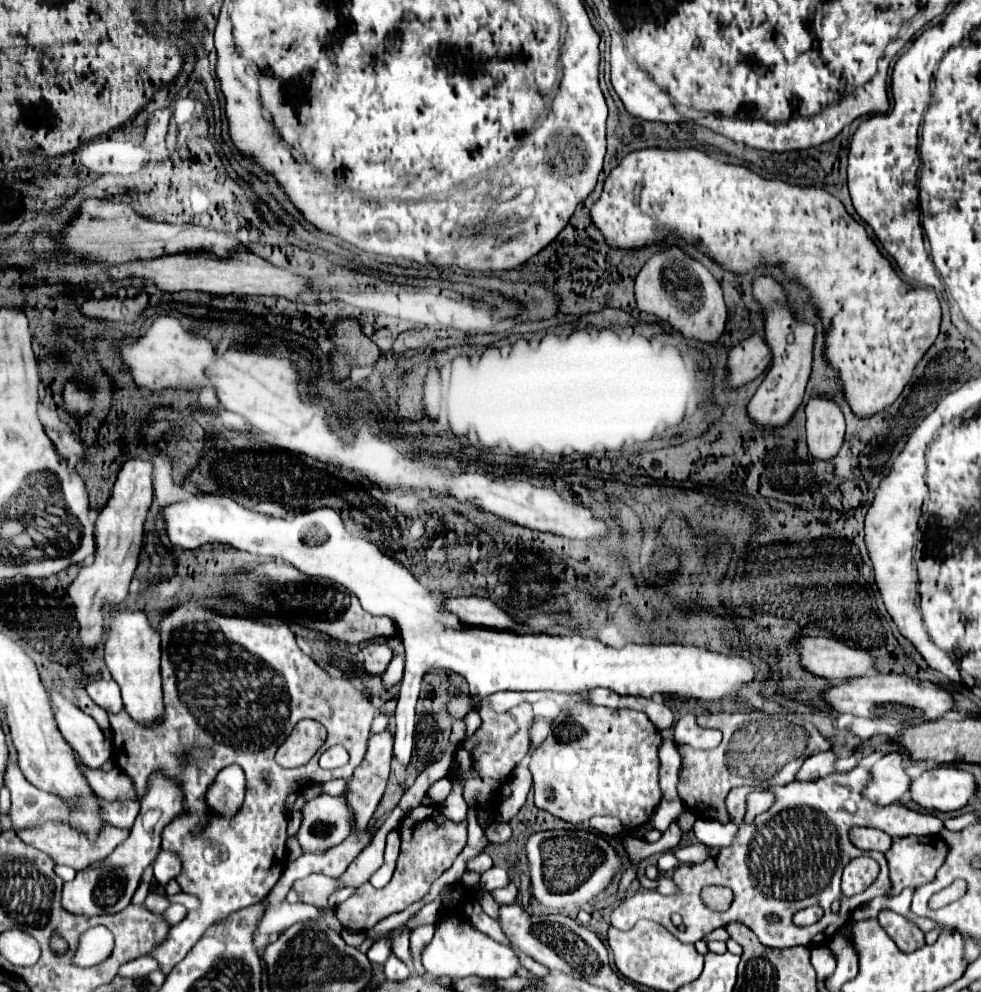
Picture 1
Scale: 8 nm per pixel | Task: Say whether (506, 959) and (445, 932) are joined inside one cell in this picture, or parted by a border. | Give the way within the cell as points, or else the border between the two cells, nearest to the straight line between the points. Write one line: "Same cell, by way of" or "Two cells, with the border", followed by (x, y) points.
Same cell, by way of (476, 959)

